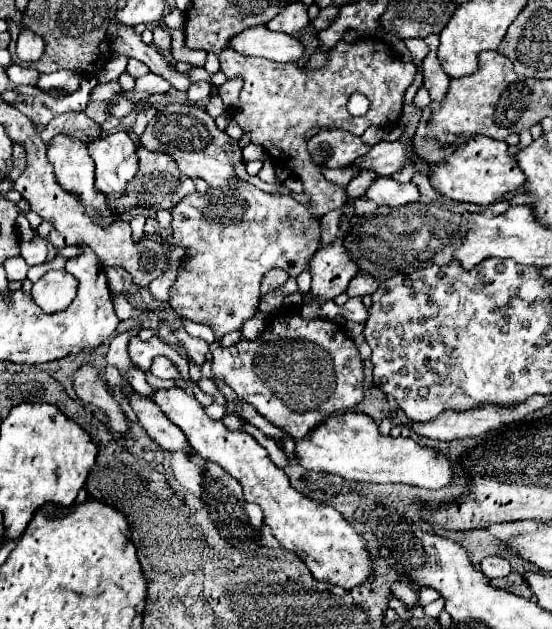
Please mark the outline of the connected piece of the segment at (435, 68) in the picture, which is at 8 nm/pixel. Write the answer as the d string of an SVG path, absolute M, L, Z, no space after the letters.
M425 37L423 39L429 47L429 53L427 57L423 59L423 77L425 77L425 89L429 91L429 97L431 101L441 101L445 97L445 91L449 87L449 81L451 77L443 71L439 59L437 59L437 47L439 47L439 37Z

